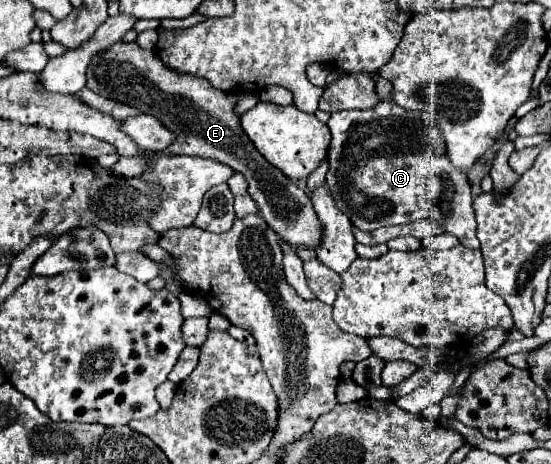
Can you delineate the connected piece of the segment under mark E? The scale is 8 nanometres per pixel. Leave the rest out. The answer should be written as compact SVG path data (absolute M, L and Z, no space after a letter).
M116 42L104 54L98 54L88 66L88 88L116 102L134 106L142 114L152 114L170 132L174 132L176 140L166 150L154 154L190 154L214 158L228 164L236 172L242 172L248 180L248 192L258 202L262 218L284 242L294 248L304 246L312 250L322 244L324 226L308 194L292 184L292 180L286 178L278 168L266 162L266 158L258 154L254 144L240 130L238 116L234 114L236 94L226 94L212 88L208 82L166 70L156 52L142 50L136 42Z

